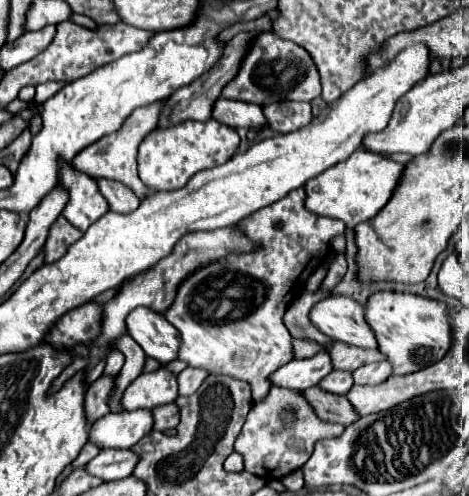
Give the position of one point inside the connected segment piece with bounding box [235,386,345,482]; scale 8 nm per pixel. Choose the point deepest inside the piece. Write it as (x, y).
(279, 436)

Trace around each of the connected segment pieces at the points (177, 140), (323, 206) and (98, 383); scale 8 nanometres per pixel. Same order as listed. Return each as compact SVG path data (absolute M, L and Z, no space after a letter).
M187 120L183 124L177 124L173 128L165 130L153 130L145 136L145 140L139 146L137 164L139 164L139 178L141 182L155 190L155 192L169 192L179 190L187 184L187 180L199 172L213 166L219 166L237 152L239 148L239 136L233 128L219 124L217 120L209 122L197 122Z
M359 148L347 160L321 172L319 180L309 180L305 184L307 206L315 214L337 218L345 222L347 228L355 228L359 222L373 218L389 202L395 188L399 186L403 168L405 166L397 164L395 160Z
M99 378L95 380L87 392L85 392L85 416L87 416L87 424L91 426L93 422L97 422L101 416L109 414L109 406L107 406L107 398L111 394L115 378Z

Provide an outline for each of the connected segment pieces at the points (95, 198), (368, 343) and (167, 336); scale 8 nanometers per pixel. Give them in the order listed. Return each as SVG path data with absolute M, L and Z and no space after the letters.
M63 164L61 184L69 186L69 206L65 206L63 216L81 232L85 232L93 222L109 212L97 182L85 178L85 174L73 174L71 164Z
M333 294L311 310L311 322L329 338L359 348L377 348L377 338L365 320L365 308L349 296Z
M133 310L127 318L127 326L129 334L149 358L155 358L163 366L177 360L181 336L163 314L153 314L153 310Z

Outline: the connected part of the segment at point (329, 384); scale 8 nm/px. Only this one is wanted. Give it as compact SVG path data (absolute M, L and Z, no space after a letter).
M333 370L333 374L325 376L323 382L319 384L319 388L323 388L325 392L331 392L331 394L347 394L353 386L353 376L351 372L339 372L339 370Z

